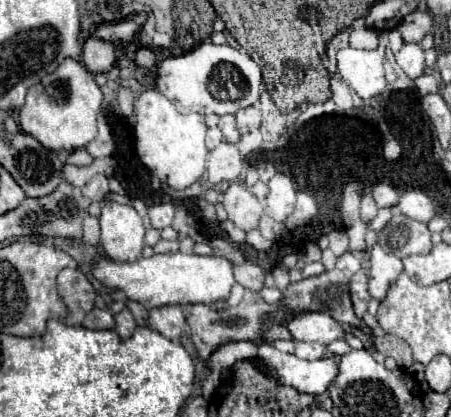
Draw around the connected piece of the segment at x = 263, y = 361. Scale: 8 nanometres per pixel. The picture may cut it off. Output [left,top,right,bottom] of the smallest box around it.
[257,344,339,394]

